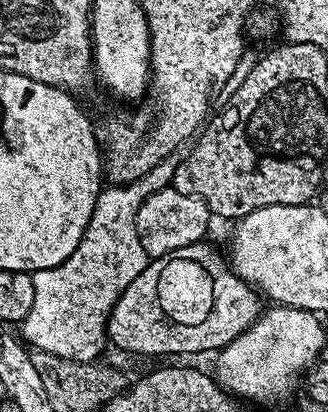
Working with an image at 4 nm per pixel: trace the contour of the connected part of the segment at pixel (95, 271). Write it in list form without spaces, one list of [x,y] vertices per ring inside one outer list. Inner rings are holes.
[[[171,155],[132,183],[107,184],[96,199],[92,219],[88,219],[88,227],[76,251],[72,251],[64,263],[33,274],[36,299],[32,299],[32,311],[28,311],[20,323],[21,336],[31,350],[48,351],[48,355],[60,355],[60,359],[73,361],[101,358],[102,348],[108,345],[112,307],[116,307],[128,283],[132,283],[148,264],[136,231],[138,208],[148,195],[173,186],[178,162],[179,158]]]

